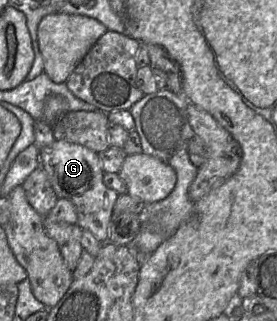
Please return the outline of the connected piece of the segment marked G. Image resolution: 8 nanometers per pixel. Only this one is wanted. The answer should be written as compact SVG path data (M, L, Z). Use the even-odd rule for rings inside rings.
M55 140L39 151L39 160L58 199L67 199L74 204L77 225L90 231L101 243L108 242L108 227L119 194L105 186L105 173L98 153L79 144Z

